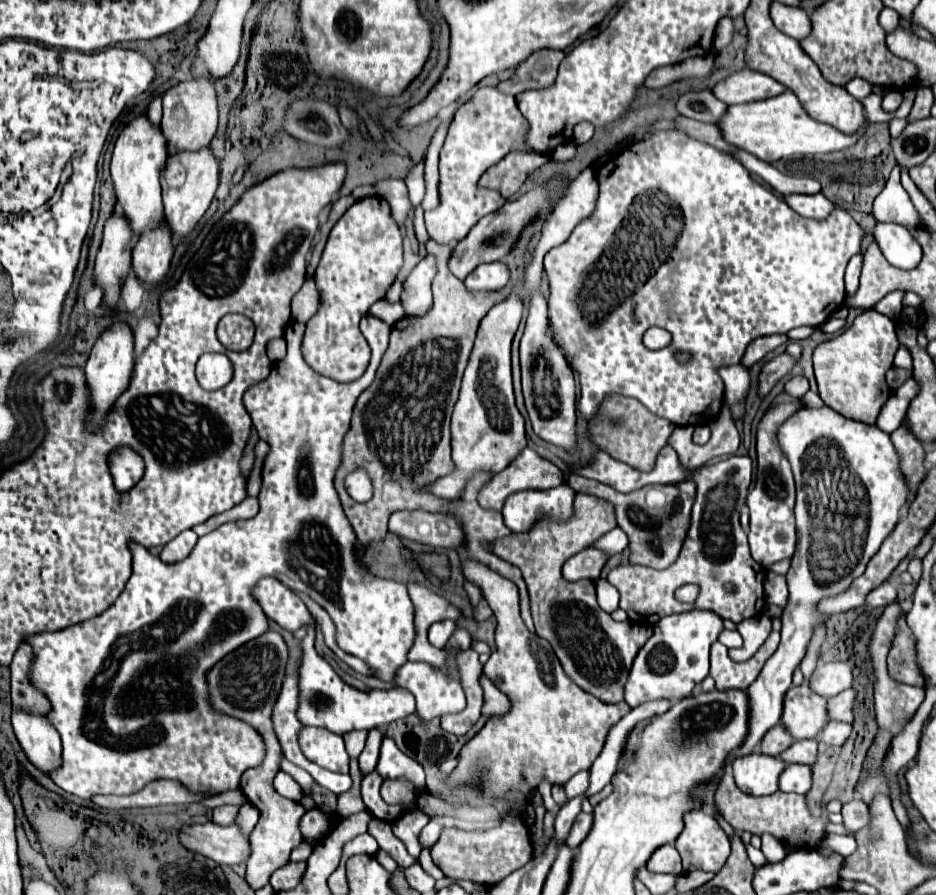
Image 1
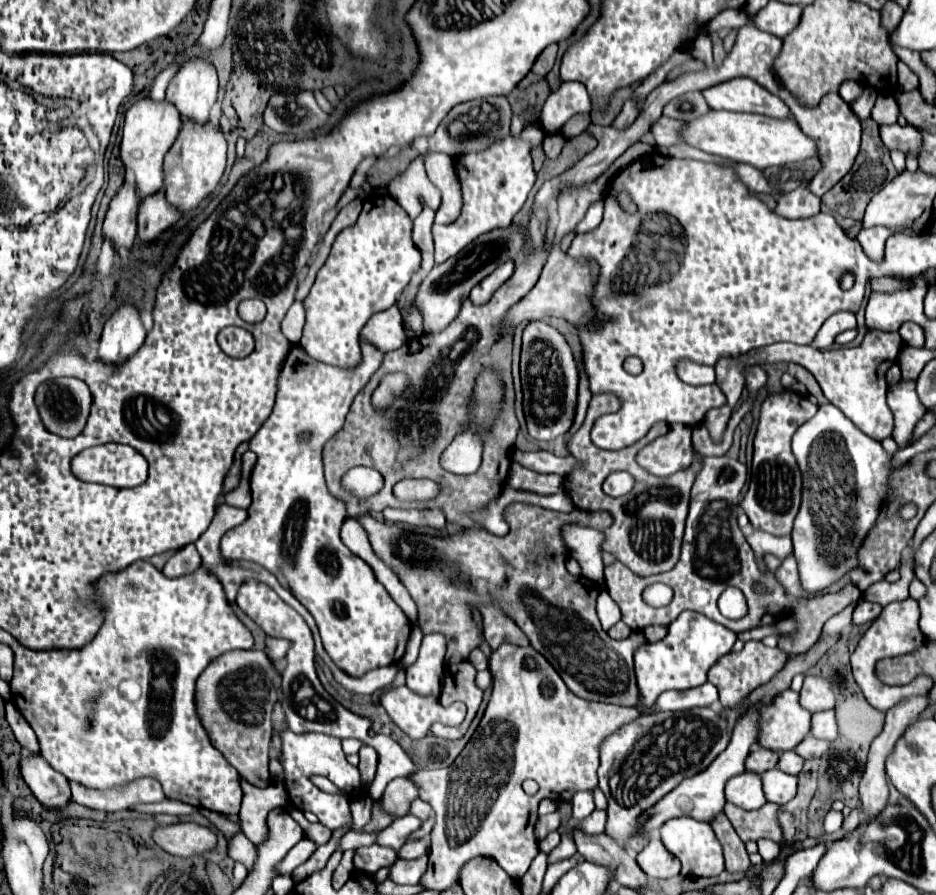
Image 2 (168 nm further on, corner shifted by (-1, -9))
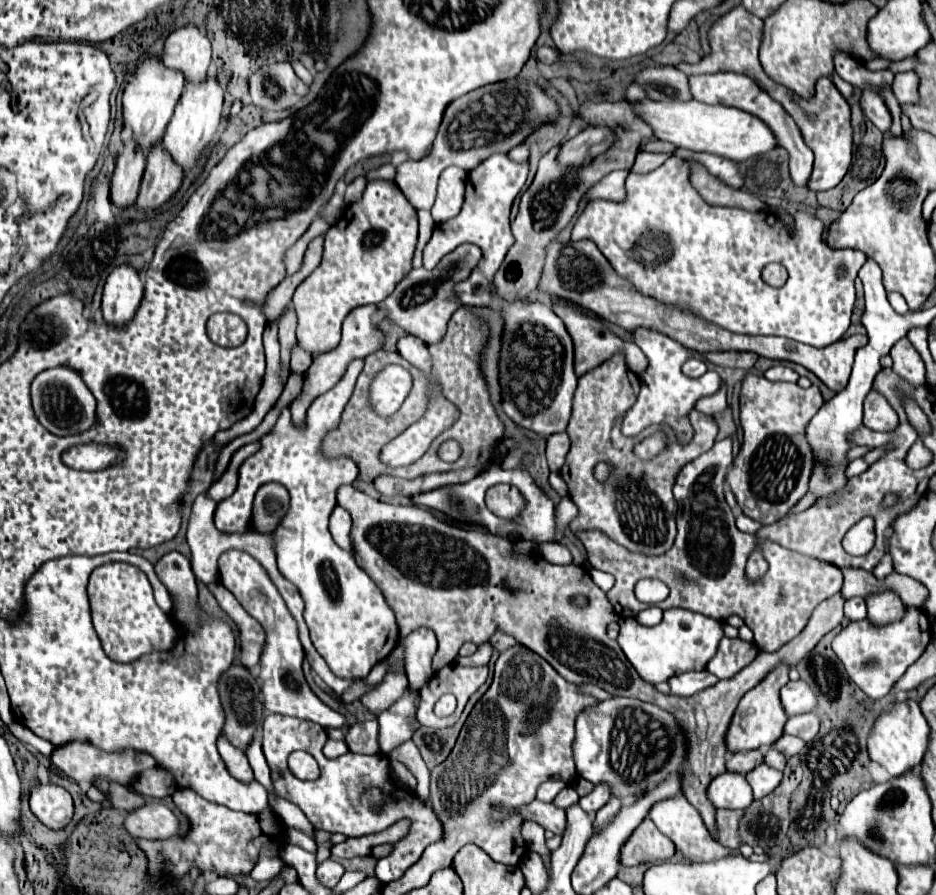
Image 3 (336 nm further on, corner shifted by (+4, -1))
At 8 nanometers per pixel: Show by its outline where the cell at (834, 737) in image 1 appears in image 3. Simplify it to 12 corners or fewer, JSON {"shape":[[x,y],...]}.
{"shape":[[783,734],[771,748],[783,756],[795,756],[805,742]]}

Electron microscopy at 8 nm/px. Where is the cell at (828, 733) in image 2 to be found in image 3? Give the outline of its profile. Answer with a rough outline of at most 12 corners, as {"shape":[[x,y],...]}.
{"shape":[[815,712],[791,716],[783,732],[811,742],[819,732]]}

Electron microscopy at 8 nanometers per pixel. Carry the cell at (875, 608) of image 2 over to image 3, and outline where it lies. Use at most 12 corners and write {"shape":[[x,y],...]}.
{"shape":[[863,598],[845,602],[845,618],[855,622],[867,618]]}

